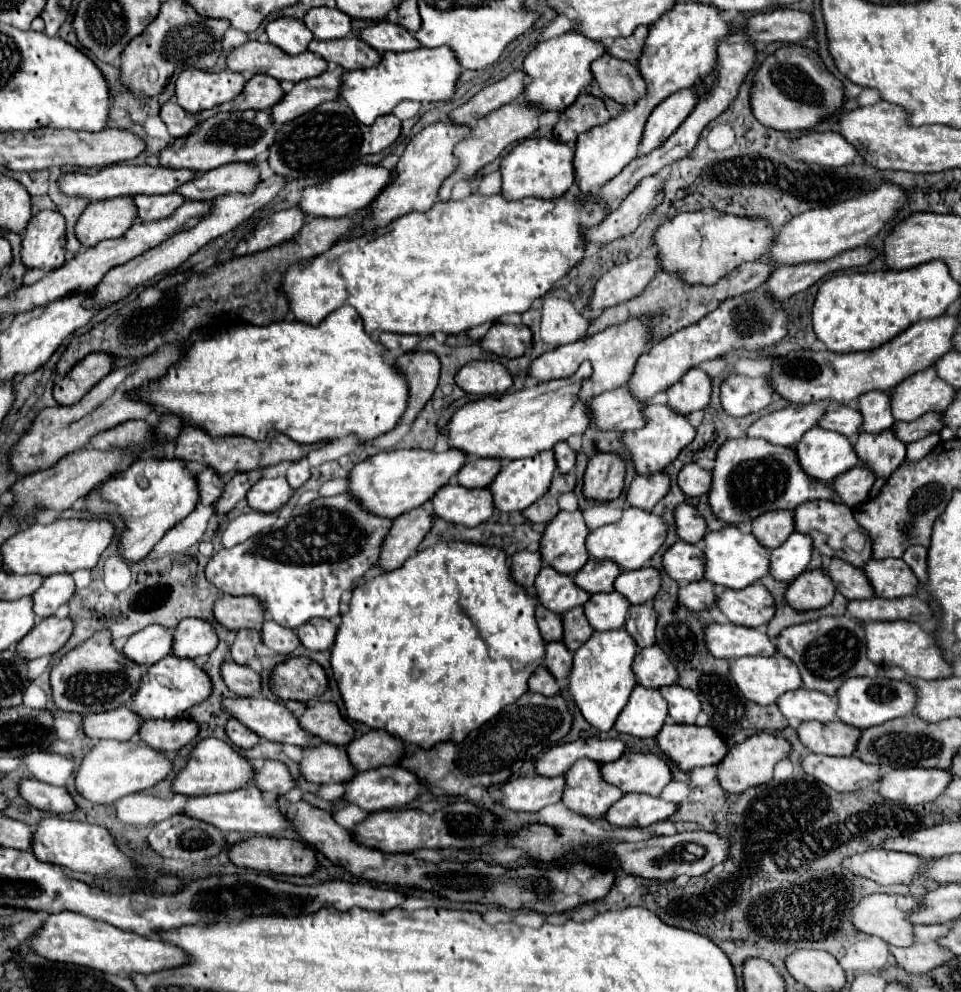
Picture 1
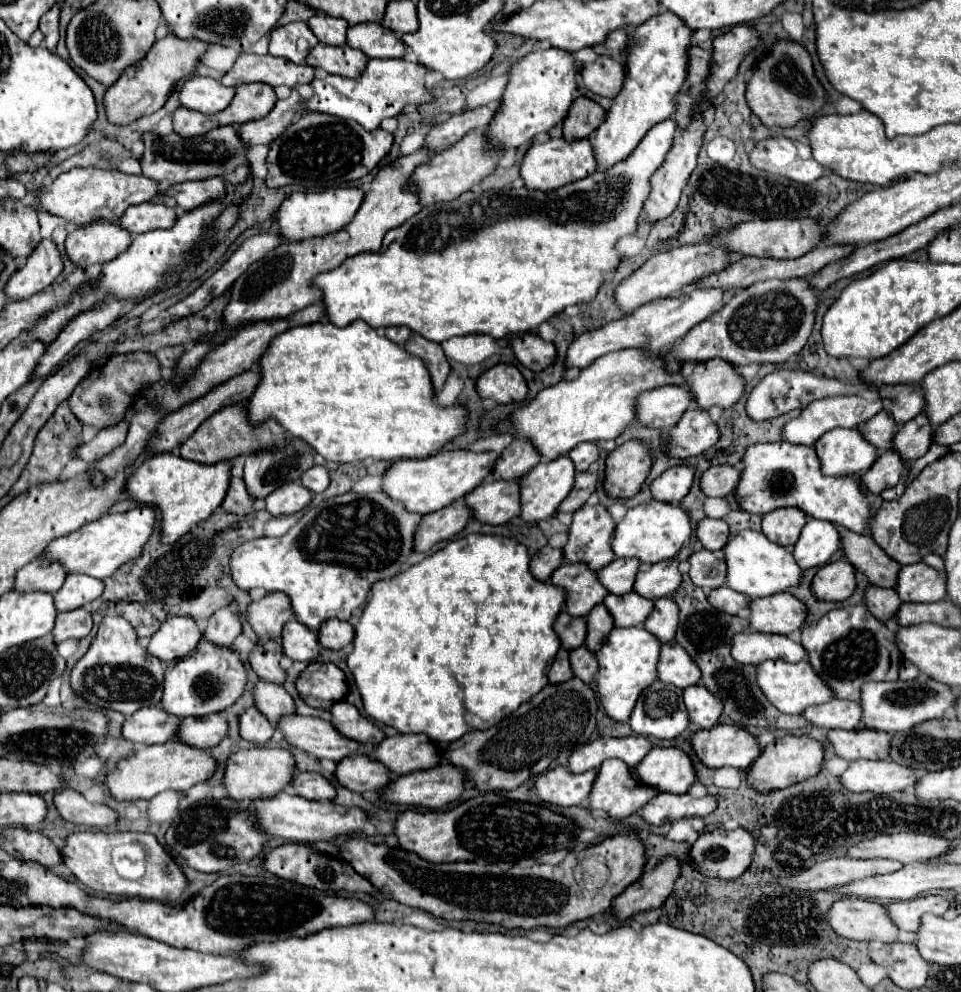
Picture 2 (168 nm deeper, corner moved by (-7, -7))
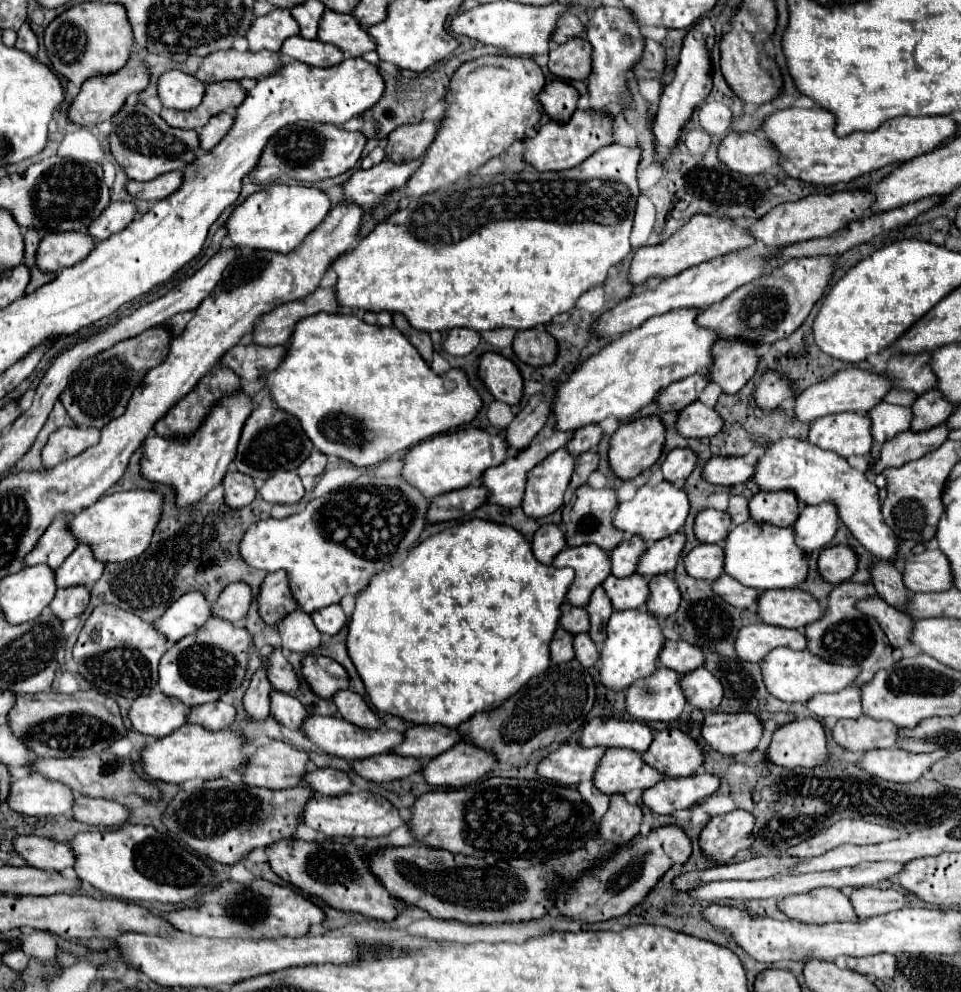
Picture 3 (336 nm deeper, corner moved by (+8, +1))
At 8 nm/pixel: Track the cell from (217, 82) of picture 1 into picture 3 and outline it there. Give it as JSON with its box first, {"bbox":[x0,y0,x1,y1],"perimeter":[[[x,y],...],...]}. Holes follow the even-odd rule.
{"bbox":[157,69,205,111],"perimeter":[[[175,69],[161,75],[157,91],[163,107],[187,111],[201,103],[205,95],[205,83],[201,83],[195,75]]]}

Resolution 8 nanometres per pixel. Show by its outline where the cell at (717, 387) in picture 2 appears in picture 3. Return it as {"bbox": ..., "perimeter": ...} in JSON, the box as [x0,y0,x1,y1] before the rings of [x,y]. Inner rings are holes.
{"bbox":[707,339,757,393],"perimeter":[[[719,339],[711,347],[711,365],[707,369],[709,381],[717,383],[723,393],[737,393],[755,373],[757,353],[755,345],[735,341],[735,339]]]}

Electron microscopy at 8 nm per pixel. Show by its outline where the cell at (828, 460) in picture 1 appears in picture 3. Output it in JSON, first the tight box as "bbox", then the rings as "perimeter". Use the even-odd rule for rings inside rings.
{"bbox":[809,413,873,459],"perimeter":[[[835,413],[819,417],[811,423],[809,441],[845,459],[851,455],[867,455],[873,445],[869,425],[871,421],[865,413]]]}

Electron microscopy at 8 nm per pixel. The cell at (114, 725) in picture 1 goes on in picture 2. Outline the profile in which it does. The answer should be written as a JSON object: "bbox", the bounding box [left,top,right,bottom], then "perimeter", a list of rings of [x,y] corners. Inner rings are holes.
{"bbox":[122,705,180,745],"perimeter":[[[152,705],[130,715],[122,727],[122,735],[138,745],[166,743],[168,739],[176,737],[180,721],[180,717],[162,711],[160,705]]]}

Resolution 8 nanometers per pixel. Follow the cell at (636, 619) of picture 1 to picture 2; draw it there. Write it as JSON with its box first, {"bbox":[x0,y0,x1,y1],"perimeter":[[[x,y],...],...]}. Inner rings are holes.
{"bbox":[644,597,680,643],"perimeter":[[[660,597],[644,627],[652,631],[662,643],[668,643],[674,639],[674,633],[678,629],[678,613],[680,609],[672,597]]]}

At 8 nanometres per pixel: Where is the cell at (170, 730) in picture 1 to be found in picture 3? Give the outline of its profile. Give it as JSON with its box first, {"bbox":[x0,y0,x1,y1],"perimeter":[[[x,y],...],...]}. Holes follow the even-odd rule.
{"bbox":[187,701,235,731],"perimeter":[[[225,701],[205,703],[201,707],[193,707],[187,715],[187,723],[197,723],[207,731],[221,731],[231,725],[235,719],[235,707]]]}

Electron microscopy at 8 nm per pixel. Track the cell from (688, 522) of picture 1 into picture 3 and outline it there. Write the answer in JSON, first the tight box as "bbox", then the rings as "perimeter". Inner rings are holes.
{"bbox":[693,509,731,543],"perimeter":[[[713,509],[699,511],[693,523],[695,537],[701,543],[723,543],[725,535],[729,533],[729,527],[731,527],[731,517],[723,511],[713,511]]]}

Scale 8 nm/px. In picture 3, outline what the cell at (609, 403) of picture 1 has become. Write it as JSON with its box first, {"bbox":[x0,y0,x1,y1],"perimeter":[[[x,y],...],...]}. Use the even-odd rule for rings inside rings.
{"bbox":[655,375,709,411],"perimeter":[[[693,375],[693,377],[685,377],[677,383],[667,385],[667,389],[661,389],[661,393],[655,397],[655,403],[659,405],[661,411],[681,411],[685,405],[693,403],[699,393],[705,389],[705,385],[709,383],[707,375]],[[697,383],[697,389],[695,389]]]}

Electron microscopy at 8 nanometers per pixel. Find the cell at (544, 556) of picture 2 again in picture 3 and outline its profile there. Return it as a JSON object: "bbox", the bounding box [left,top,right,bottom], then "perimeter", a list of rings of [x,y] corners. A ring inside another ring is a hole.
{"bbox":[531,525,565,565],"perimeter":[[[541,525],[533,537],[531,547],[539,563],[551,565],[553,557],[565,547],[565,537],[557,525]]]}

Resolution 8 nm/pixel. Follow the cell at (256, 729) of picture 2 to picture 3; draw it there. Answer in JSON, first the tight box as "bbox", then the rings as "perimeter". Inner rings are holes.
{"bbox":[243,669,271,721],"perimeter":[[[257,669],[243,695],[243,709],[249,719],[263,721],[269,717],[269,691],[271,683],[267,681],[265,671]]]}

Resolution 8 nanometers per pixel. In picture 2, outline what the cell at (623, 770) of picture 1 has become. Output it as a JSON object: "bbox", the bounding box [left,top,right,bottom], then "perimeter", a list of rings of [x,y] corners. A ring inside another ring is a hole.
{"bbox":[632,747,698,795],"perimeter":[[[654,747],[642,763],[632,769],[632,775],[644,785],[676,795],[686,793],[698,781],[692,759],[676,747]]]}

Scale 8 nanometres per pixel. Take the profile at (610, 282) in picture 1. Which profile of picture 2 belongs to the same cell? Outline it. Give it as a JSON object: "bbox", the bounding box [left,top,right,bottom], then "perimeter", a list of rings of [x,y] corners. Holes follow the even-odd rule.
{"bbox":[616,243,732,313],"perimeter":[[[712,243],[684,245],[684,247],[676,247],[676,249],[670,249],[670,251],[656,253],[640,269],[636,269],[630,277],[626,277],[618,285],[616,303],[626,313],[632,313],[636,307],[648,303],[648,301],[678,295],[680,291],[688,289],[696,281],[700,281],[700,279],[704,279],[712,273],[722,271],[724,267],[728,267],[728,263],[732,263],[732,253],[728,249],[724,249],[720,245],[712,245]]]}

